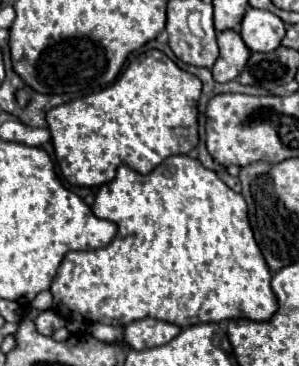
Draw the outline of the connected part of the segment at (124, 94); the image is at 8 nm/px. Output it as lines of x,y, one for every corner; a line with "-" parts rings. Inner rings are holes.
147,50
135,56
121,76
101,92
71,100
55,106
47,112
47,124
55,148
55,160
61,174
75,186
101,186
115,178
115,170
121,164
135,168
141,174
149,174
167,156
187,154
199,142
197,134
197,100
201,96
201,80
181,70
161,50

